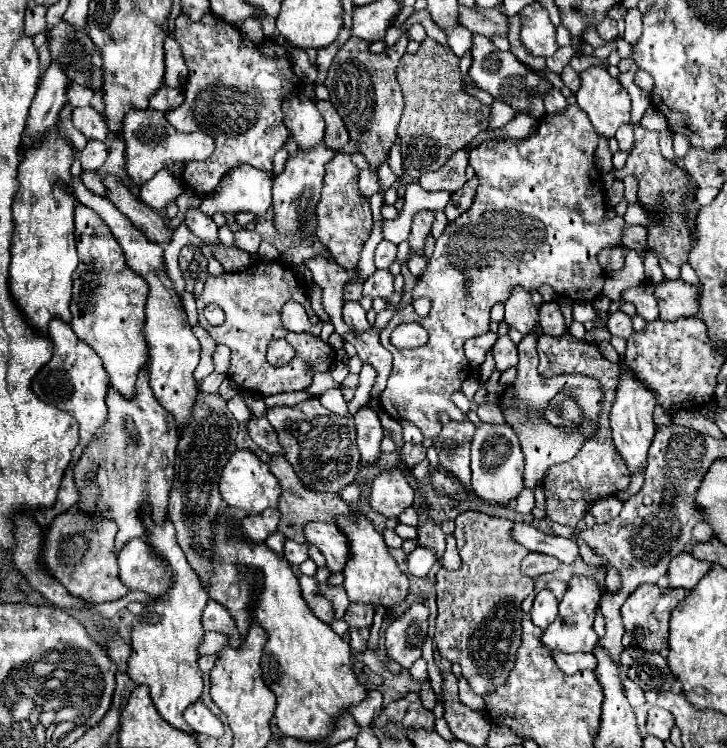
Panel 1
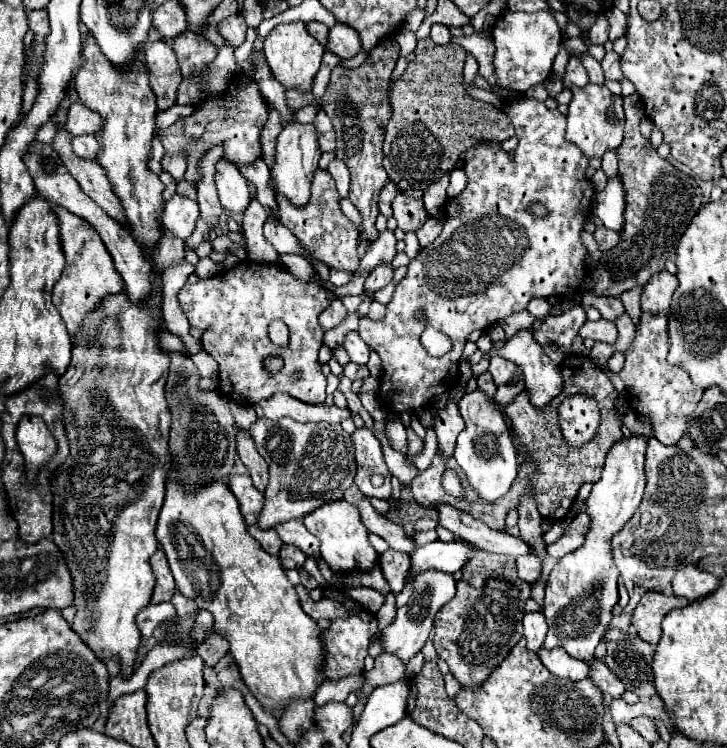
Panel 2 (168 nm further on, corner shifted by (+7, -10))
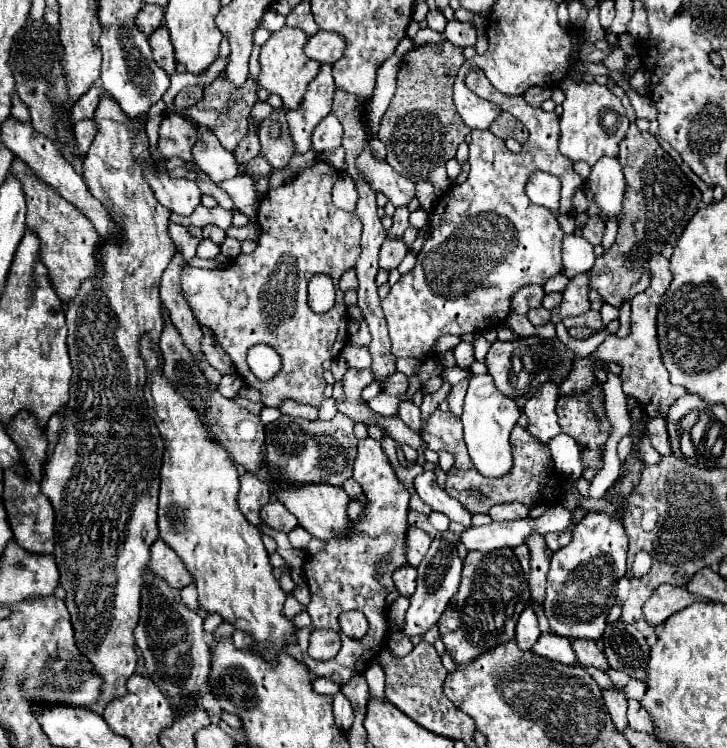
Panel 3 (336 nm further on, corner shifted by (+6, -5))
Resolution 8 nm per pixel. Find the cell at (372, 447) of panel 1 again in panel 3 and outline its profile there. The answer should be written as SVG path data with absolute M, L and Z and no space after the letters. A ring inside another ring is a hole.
M368 437L358 441L358 455L354 463L352 479L362 487L366 497L364 513L358 521L352 521L352 529L348 531L346 539L332 539L328 541L316 555L310 555L304 563L304 575L310 589L310 603L306 611L312 617L312 627L296 629L296 639L302 649L302 661L316 677L328 677L340 685L348 683L352 675L362 673L370 659L378 655L384 647L388 637L388 619L386 619L386 597L394 591L392 573L404 565L406 561L406 531L408 531L408 499L410 493L404 485L396 479L388 457L384 455L380 441ZM342 611L362 611L370 621L370 631L362 639L350 639L342 635L338 625L338 615ZM314 629L332 629L342 639L342 649L334 659L328 661L314 661L306 649L308 639Z

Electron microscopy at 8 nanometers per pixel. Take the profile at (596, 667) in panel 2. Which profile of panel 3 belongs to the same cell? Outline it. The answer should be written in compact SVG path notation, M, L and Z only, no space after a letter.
M570 639L572 643L572 649L578 657L578 663L582 665L592 665L600 671L606 671L608 669L608 663L606 663L606 655L596 647L596 641L594 639Z

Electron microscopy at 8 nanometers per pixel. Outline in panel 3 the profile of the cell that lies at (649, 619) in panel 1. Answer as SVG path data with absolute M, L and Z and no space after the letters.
M660 585L654 591L654 595L648 599L648 603L644 605L646 621L654 627L660 627L670 615L682 611L684 607L692 605L694 601L698 601L698 597L688 593L684 587Z

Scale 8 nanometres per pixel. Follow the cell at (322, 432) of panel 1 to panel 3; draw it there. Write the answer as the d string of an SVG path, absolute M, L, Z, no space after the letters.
M282 415L278 421L264 427L266 433L266 461L270 469L280 471L280 479L290 483L332 483L342 485L352 477L352 463L356 459L354 423L346 415L336 415L332 421L306 421L300 417Z

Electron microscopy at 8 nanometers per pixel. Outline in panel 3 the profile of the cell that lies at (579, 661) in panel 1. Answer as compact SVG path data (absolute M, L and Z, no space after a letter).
M542 633L538 637L538 641L534 643L532 651L536 655L542 655L546 659L554 659L554 661L560 661L560 663L566 663L566 665L576 663L576 655L574 655L568 639L552 635L552 633Z

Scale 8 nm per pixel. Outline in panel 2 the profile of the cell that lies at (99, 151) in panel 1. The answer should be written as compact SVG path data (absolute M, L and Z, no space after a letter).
M77 136L73 138L73 152L83 160L97 160L99 144L93 136Z

